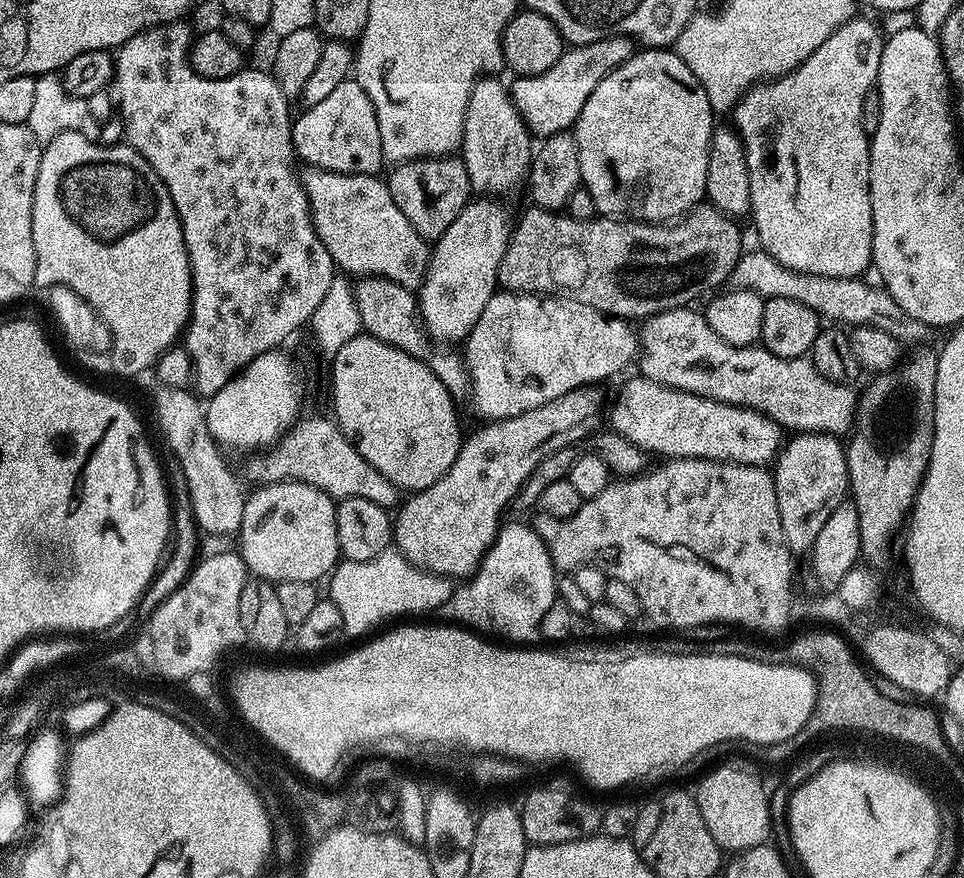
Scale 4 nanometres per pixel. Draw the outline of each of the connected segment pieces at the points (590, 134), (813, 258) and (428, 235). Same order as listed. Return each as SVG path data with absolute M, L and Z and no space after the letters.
M668 48L636 50L633 51L630 59L622 62L614 71L607 72L602 78L602 82L598 82L598 86L594 86L594 94L590 94L590 98L586 98L586 106L582 106L582 114L574 125L574 135L578 146L578 162L580 163L580 179L583 187L587 188L590 198L594 198L597 213L608 218L631 218L645 222L672 222L691 212L705 199L706 158L708 157L708 147L714 127L712 119L714 119L714 113L709 99L706 98L706 90L702 88L675 50L669 50Z
M853 18L845 22L844 25L839 26L838 30L834 32L814 50L812 54L801 65L798 65L793 72L781 76L779 79L773 79L771 82L759 83L753 88L750 88L734 107L734 115L736 114L736 121L734 127L740 133L740 140L744 143L744 151L746 152L746 166L750 170L750 202L752 203L752 210L750 213L750 220L756 223L756 236L760 239L759 247L763 251L768 252L773 259L777 260L782 266L789 268L794 272L805 272L806 274L816 274L818 276L825 276L826 278L860 278L865 275L864 271L869 271L872 264L872 239L874 238L874 218L872 217L872 195L870 194L870 154L872 149L870 147L870 137L862 130L862 102L866 98L866 94L873 91L877 87L880 78L880 63L882 62L882 50L884 49L885 37L880 36L880 28L872 20L860 20L860 18Z
M455 155L406 160L391 170L393 172L386 176L390 198L394 198L394 202L398 202L398 210L410 218L410 226L414 226L414 230L429 242L436 241L468 205L472 187L463 160Z

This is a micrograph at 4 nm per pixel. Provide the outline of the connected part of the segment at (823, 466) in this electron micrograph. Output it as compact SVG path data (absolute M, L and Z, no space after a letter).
M802 432L793 435L780 449L771 473L778 498L778 518L782 518L782 534L786 538L788 548L794 554L811 553L814 538L818 538L826 518L830 518L830 514L834 514L834 510L839 504L845 503L850 492L848 454L845 445L837 437L830 436L826 432Z

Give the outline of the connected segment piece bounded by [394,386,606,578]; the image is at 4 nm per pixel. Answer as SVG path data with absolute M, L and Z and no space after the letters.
M596 386L575 388L562 394L562 398L554 398L534 410L526 410L521 416L485 423L485 428L478 429L469 440L467 437L460 445L458 458L454 458L454 466L450 466L450 470L446 470L446 474L442 474L434 486L426 486L426 490L411 493L399 505L394 516L395 550L422 571L449 578L471 577L488 553L488 547L496 541L496 533L502 527L500 515L504 507L515 501L521 486L526 478L530 478L538 462L558 450L576 446L583 436L590 435L599 426L600 411L606 408L606 400L604 404L600 390Z

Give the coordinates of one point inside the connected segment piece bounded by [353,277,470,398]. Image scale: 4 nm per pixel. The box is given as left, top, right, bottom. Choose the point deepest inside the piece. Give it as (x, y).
(389, 312)

